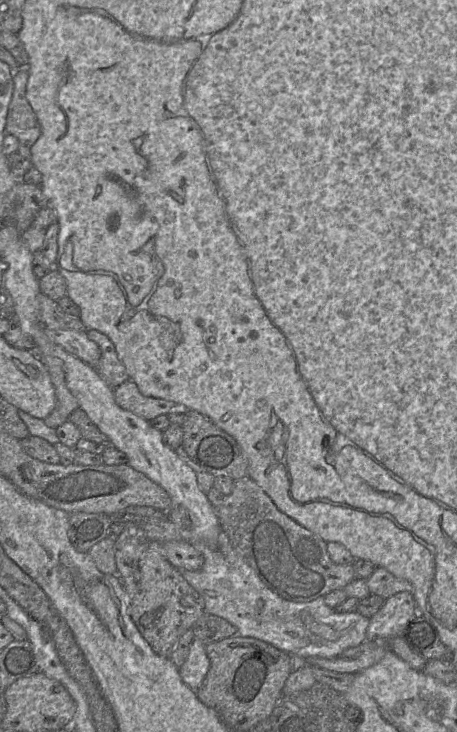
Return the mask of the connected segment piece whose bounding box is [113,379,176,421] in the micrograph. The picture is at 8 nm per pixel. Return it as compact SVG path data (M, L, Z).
M130 379L113 389L116 403L123 409L147 421L165 414L176 405L174 402L141 394L137 385Z

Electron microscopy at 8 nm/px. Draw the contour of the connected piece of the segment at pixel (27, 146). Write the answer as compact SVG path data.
M27 68L14 71L14 90L8 107L5 134L19 140L18 152L26 159L32 157L31 148L41 133L38 118L26 98L29 79Z

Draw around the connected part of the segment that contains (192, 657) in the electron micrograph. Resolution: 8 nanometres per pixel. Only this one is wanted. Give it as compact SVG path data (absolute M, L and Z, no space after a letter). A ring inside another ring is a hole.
M194 638L189 654L179 668L179 673L183 682L192 690L196 691L202 684L210 667L210 660L206 653L206 644Z

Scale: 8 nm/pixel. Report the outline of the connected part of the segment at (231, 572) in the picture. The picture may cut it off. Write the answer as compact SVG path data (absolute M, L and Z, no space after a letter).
M222 532L217 547L205 543L193 544L204 557L203 566L196 571L180 570L185 580L203 597L204 611L224 618L237 628L236 635L252 637L267 642L289 653L294 658L306 660L308 657L334 658L348 648L356 647L366 640L366 630L370 618L356 612L337 612L326 605L324 596L310 602L288 601L271 589L259 578L254 568L231 544Z

